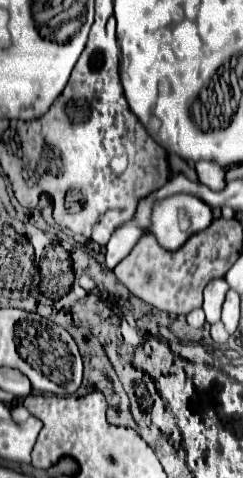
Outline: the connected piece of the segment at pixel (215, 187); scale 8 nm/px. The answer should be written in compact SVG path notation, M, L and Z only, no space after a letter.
M198 161L196 163L196 173L198 173L198 181L202 181L212 191L220 191L226 185L224 183L224 169L220 165L216 165L216 163Z

